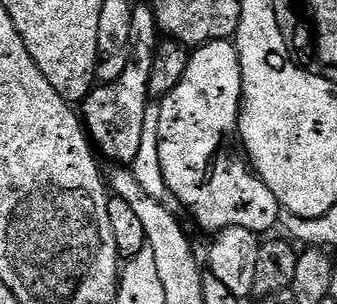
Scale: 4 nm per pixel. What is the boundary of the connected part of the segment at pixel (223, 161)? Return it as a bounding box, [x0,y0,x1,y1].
[155,40,282,234]

